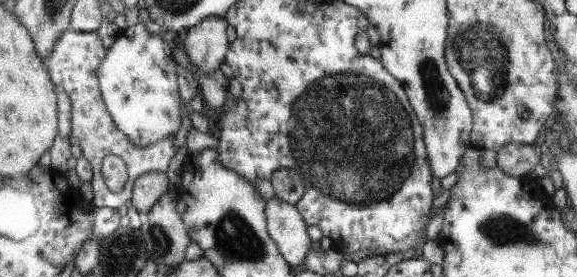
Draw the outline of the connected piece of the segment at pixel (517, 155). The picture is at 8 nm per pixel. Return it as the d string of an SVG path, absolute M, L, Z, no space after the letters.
M509 143L497 152L497 167L509 176L528 175L541 171L540 158L535 149L527 143Z

